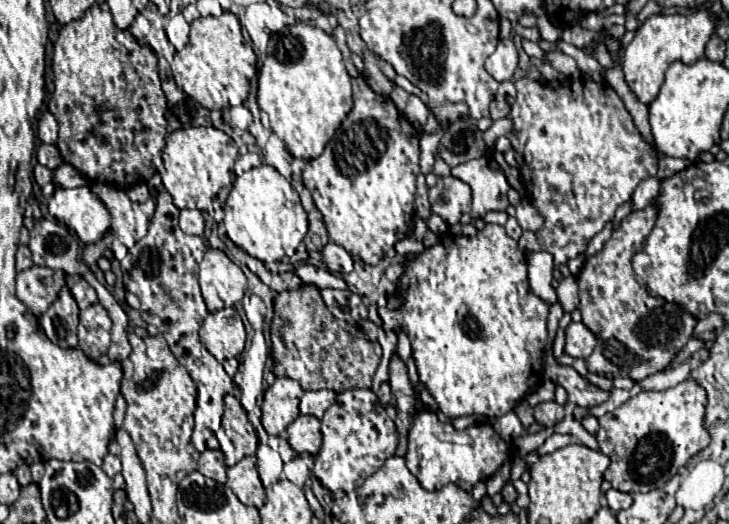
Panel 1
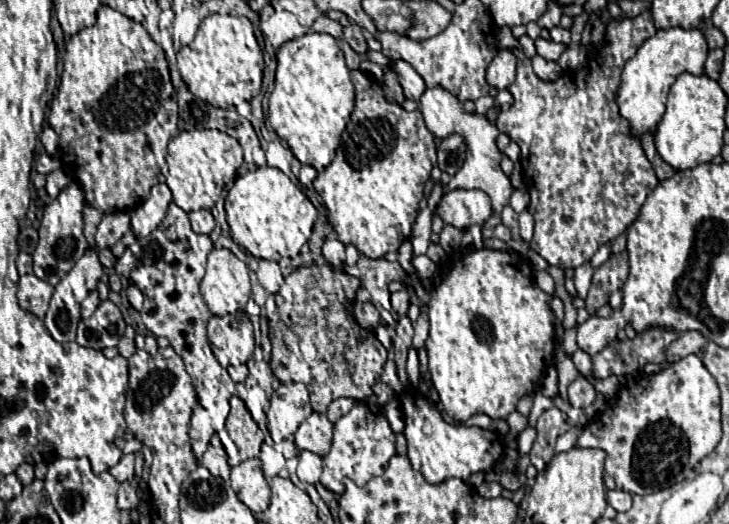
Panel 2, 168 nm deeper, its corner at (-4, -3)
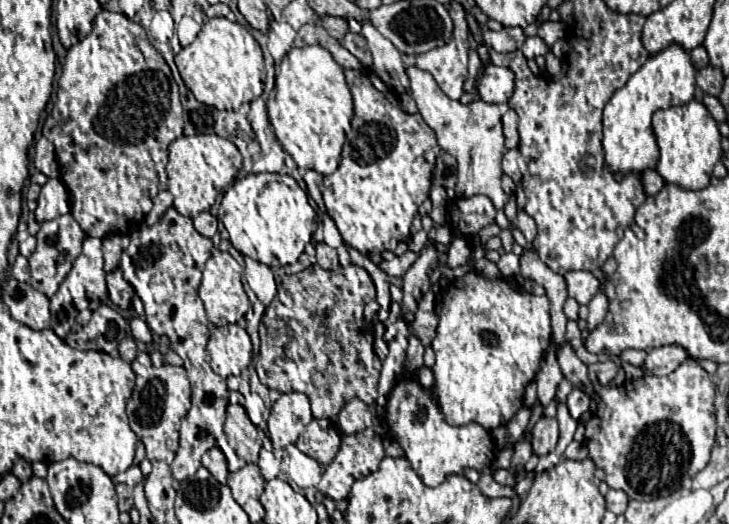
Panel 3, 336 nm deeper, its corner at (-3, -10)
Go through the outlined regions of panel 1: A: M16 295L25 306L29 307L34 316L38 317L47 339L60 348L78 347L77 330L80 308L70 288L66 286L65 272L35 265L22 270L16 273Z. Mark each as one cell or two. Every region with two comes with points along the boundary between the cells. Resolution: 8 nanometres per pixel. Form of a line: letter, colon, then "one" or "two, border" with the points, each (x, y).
A: two, border (65, 284), (58, 291), (56, 298), (38, 317)

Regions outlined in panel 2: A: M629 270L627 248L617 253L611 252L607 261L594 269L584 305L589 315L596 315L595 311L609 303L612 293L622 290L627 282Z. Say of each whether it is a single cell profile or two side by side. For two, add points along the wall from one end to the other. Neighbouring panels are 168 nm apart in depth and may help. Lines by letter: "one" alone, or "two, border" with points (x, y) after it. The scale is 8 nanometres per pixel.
A: one

